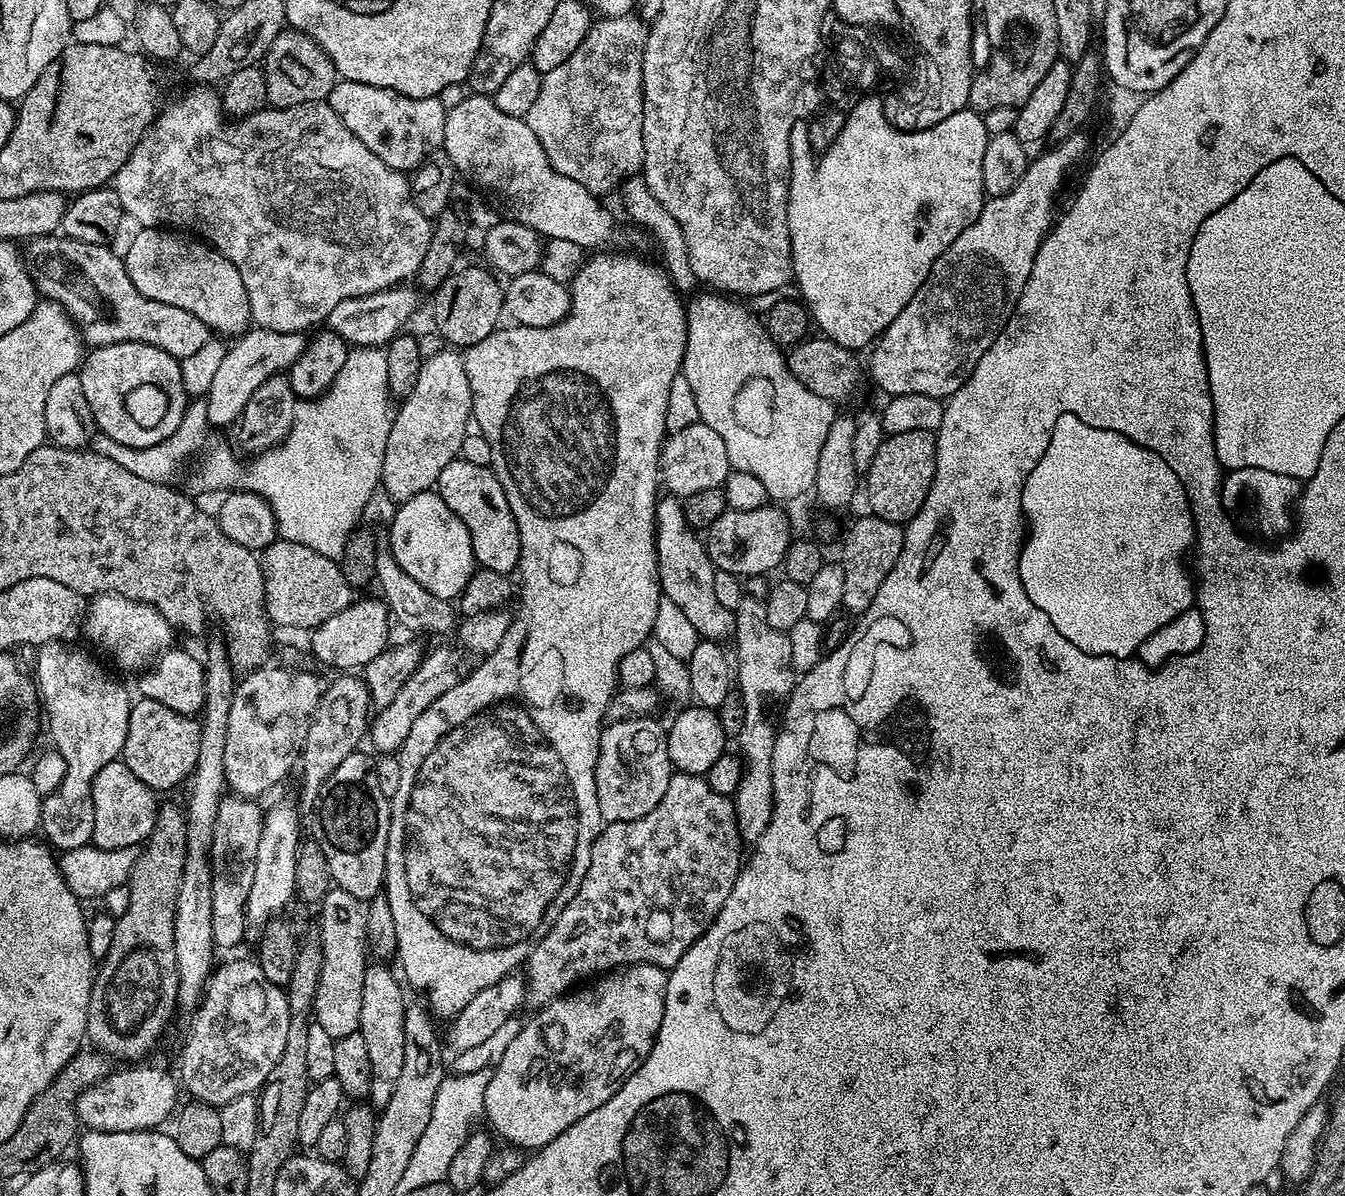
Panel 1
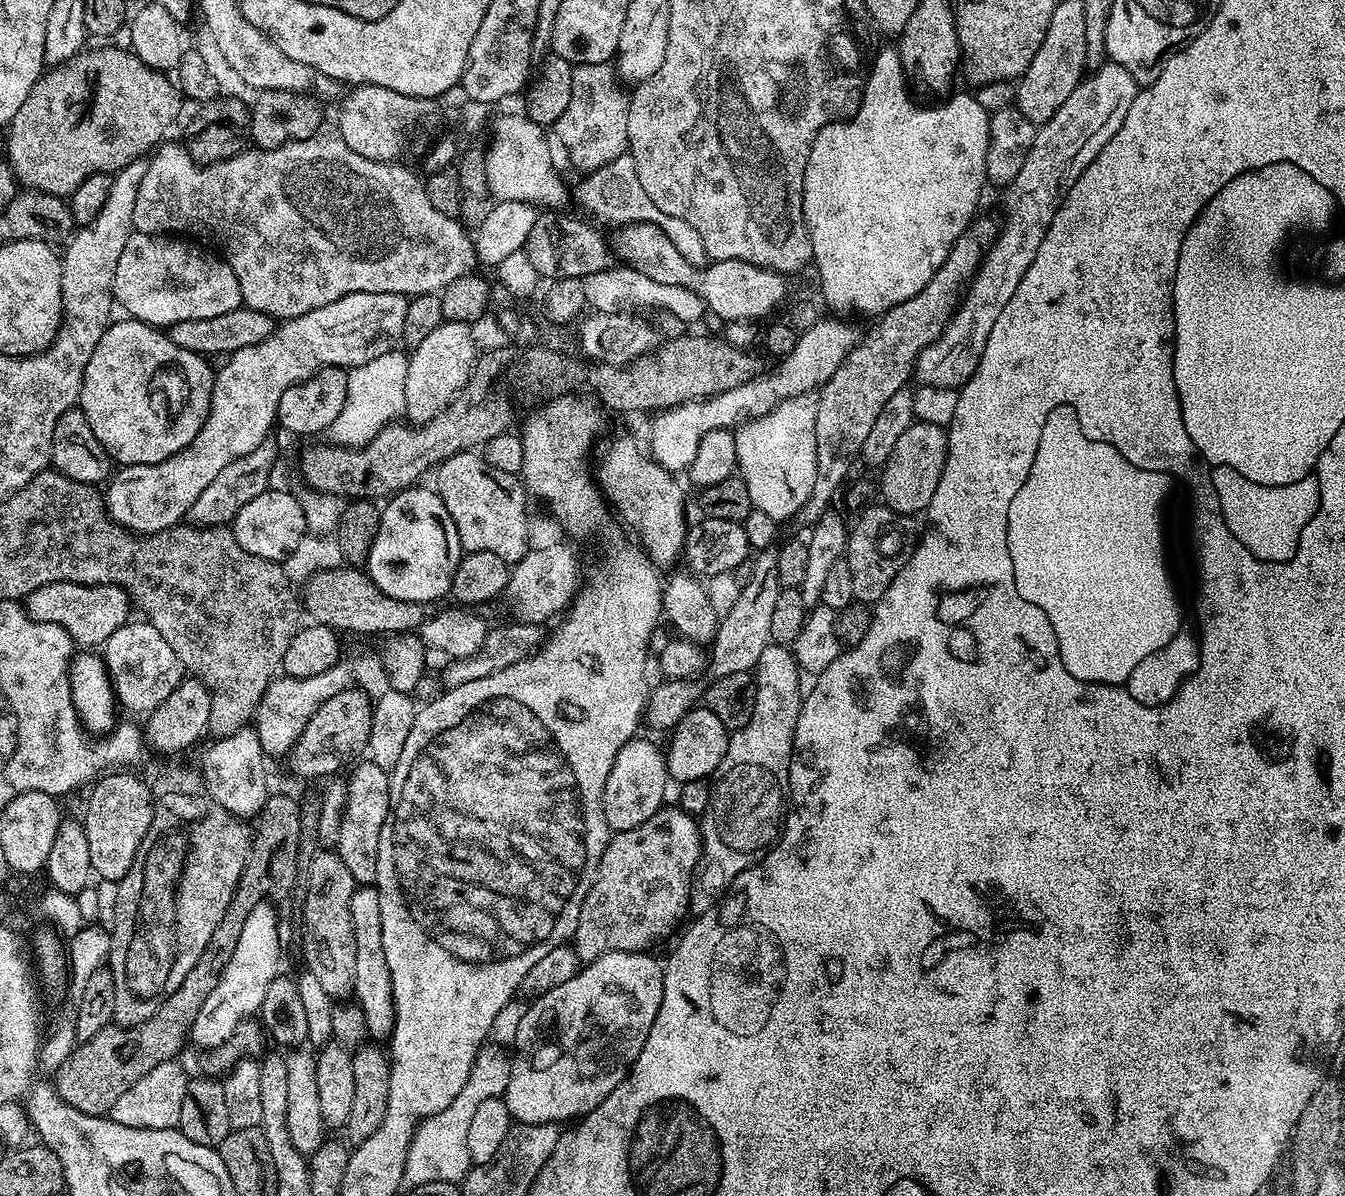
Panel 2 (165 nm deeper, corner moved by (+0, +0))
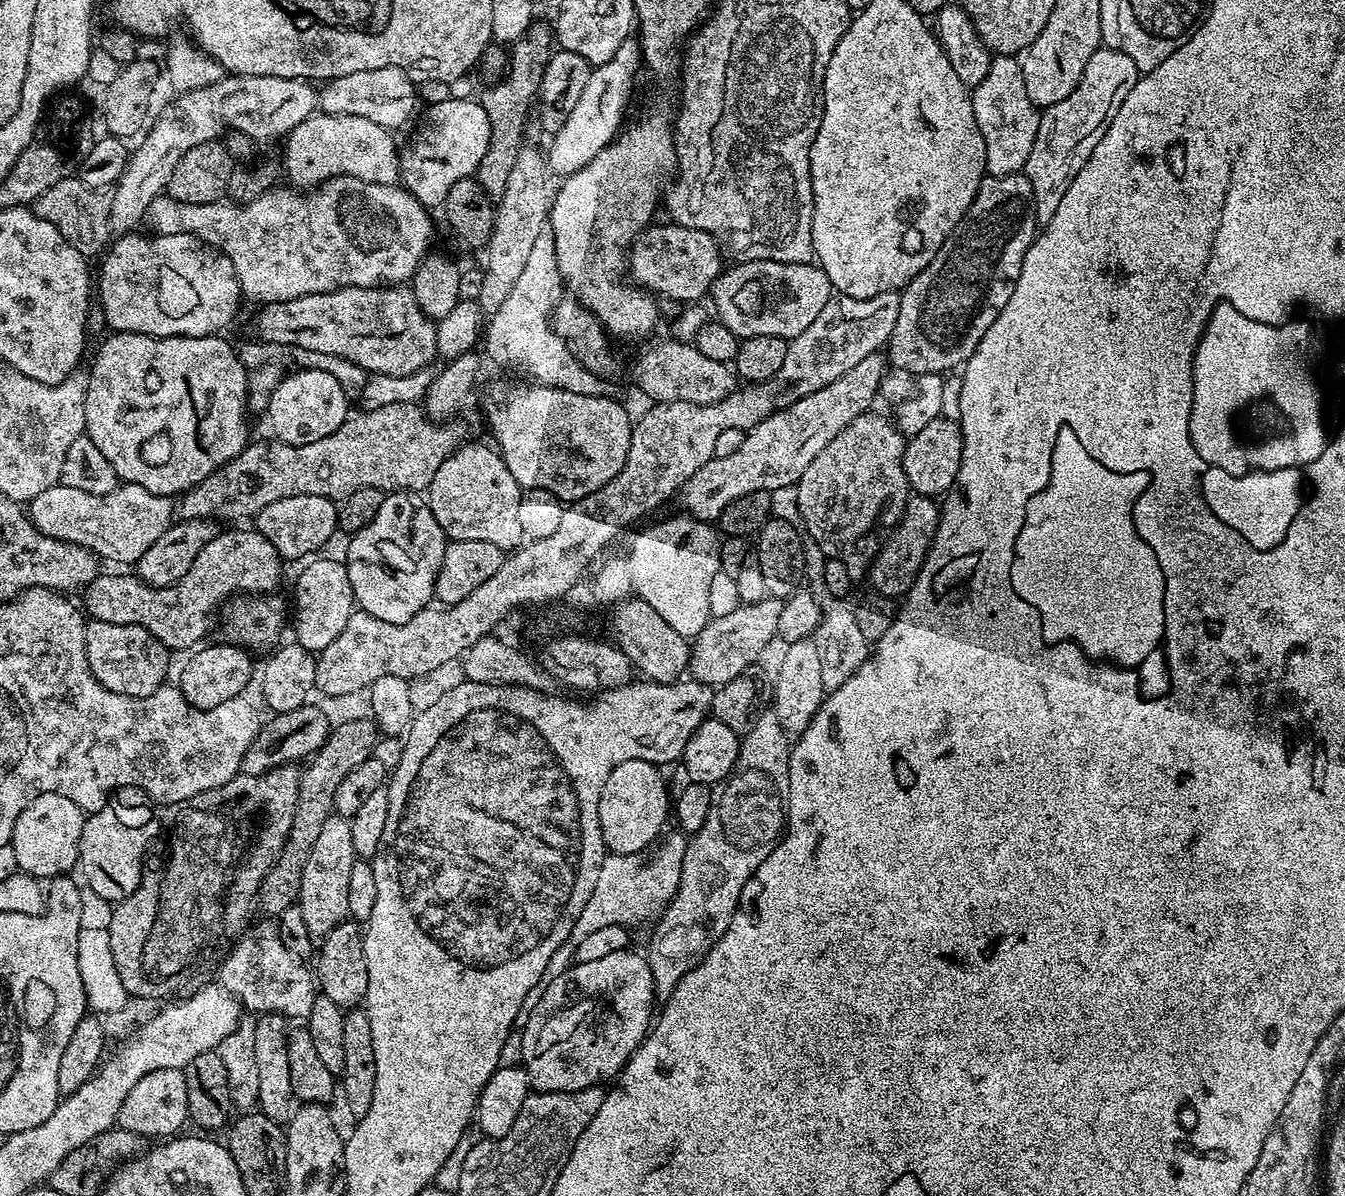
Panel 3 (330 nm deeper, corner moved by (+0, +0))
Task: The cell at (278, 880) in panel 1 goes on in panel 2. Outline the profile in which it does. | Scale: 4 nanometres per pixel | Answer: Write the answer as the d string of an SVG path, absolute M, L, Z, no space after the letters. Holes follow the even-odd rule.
M265 902L254 906L246 918L246 926L242 926L242 934L238 934L238 946L234 946L234 954L230 954L230 962L222 970L222 978L214 990L210 990L210 998L202 1002L202 1008L198 1010L198 1016L192 1023L190 1040L203 1050L221 1048L228 1039L236 1033L236 1027L245 1023L249 1018L255 1017L262 1006L262 998L266 998L266 986L278 975L276 966L280 962L280 928L276 925L276 912L271 903Z

